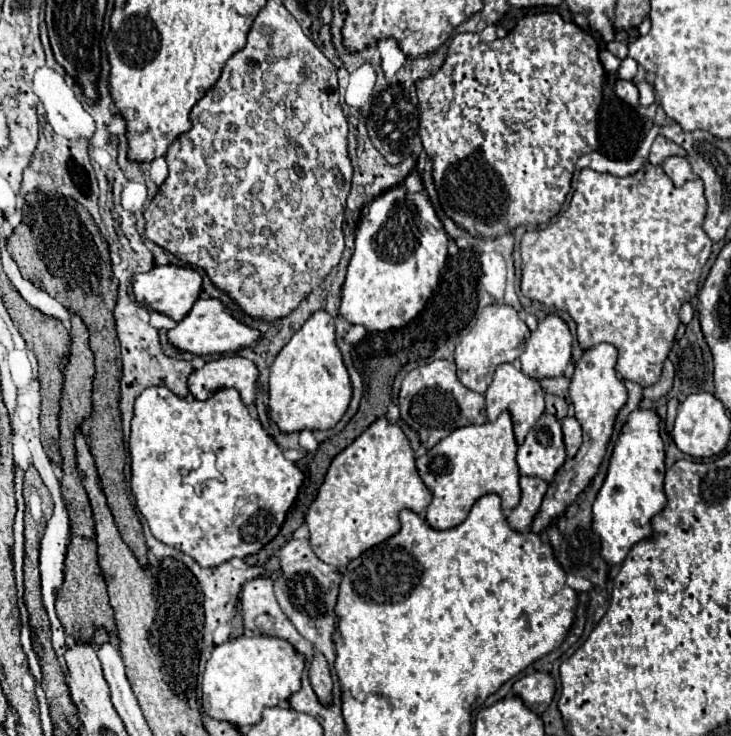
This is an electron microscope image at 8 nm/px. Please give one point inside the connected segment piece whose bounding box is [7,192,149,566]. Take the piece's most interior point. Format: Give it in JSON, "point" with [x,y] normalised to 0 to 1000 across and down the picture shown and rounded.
{"point":[79,336]}

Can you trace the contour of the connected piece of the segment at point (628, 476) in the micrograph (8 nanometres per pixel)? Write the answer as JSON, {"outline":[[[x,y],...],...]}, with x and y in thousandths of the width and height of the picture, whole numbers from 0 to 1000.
{"outline":[[[866,557],[858,565],[858,573],[852,576],[852,584],[841,601],[836,625],[833,625],[833,639],[828,647],[828,655],[817,671],[817,679],[811,685],[811,720],[822,728],[822,755],[836,766],[850,766],[863,747],[866,739],[874,734],[885,731],[891,726],[888,707],[907,693],[912,685],[912,677],[907,671],[907,647],[910,647],[910,609],[904,598],[904,568],[896,557]]]}

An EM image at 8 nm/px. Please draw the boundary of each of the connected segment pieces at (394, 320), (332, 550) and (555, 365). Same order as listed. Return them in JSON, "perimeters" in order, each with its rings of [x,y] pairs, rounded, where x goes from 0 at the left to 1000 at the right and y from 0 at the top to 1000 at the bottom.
{"perimeters":[[[[554,250],[538,253],[535,258],[527,258],[521,266],[516,266],[508,274],[499,299],[502,302],[491,302],[488,307],[486,342],[477,356],[475,378],[469,386],[466,429],[480,440],[499,443],[505,451],[549,446],[581,418],[581,410],[592,399],[611,353],[614,321],[606,313],[606,302],[601,299],[584,261],[576,258],[562,264],[557,261]]],[[[524,565],[456,622],[445,655],[439,658],[431,682],[417,698],[417,712],[425,720],[425,745],[445,766],[456,766],[464,772],[475,769],[508,742],[516,742],[518,736],[546,723],[546,696],[551,690],[579,698],[590,685],[590,677],[590,666],[581,660],[581,655],[573,649],[573,641],[568,639],[568,617],[557,590],[543,576],[535,576],[529,565]]],[[[746,429],[735,448],[726,451],[718,478],[710,486],[713,503],[726,514],[767,511],[773,497],[781,492],[784,457],[767,429]]]]}

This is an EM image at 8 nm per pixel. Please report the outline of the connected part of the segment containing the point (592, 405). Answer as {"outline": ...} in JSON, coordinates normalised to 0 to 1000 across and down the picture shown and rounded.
{"outline":[[[817,467],[800,476],[795,489],[787,495],[787,505],[781,511],[781,524],[778,524],[778,541],[787,552],[787,568],[798,582],[798,603],[787,617],[787,622],[778,622],[759,644],[743,677],[740,693],[726,715],[726,720],[735,726],[743,723],[754,709],[759,709],[778,690],[778,685],[792,674],[792,668],[808,655],[808,649],[819,639],[819,630],[828,620],[830,601],[839,590],[841,565],[850,557],[850,552],[858,546],[858,530],[852,524],[852,516],[841,505],[841,495],[844,495],[844,476],[836,467]]]}

